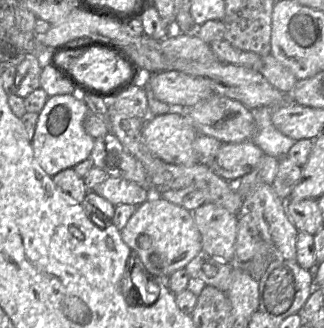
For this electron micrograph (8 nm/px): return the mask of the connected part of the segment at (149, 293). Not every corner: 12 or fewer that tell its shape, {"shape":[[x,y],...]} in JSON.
{"shape":[[131,250],[123,275],[123,294],[140,304],[160,296],[156,276]]}

